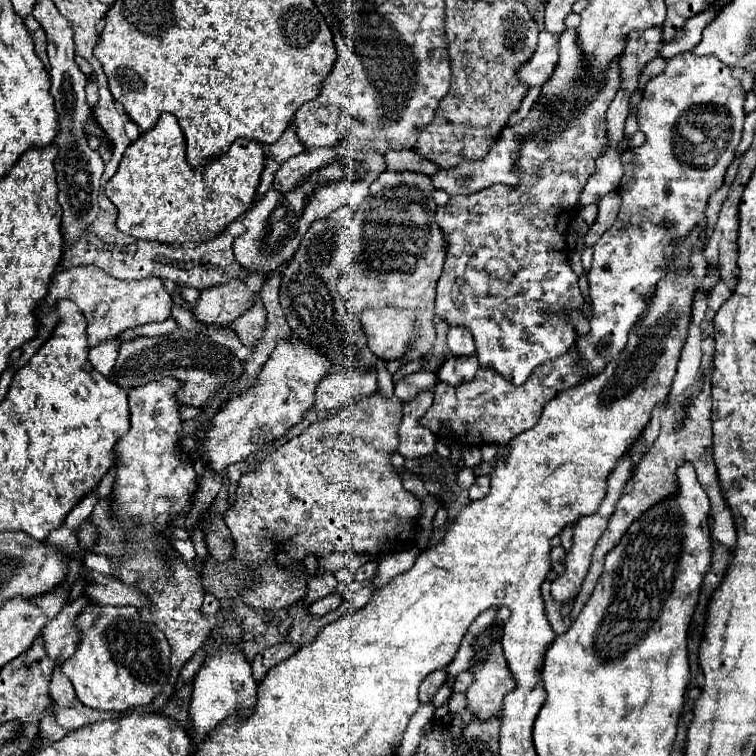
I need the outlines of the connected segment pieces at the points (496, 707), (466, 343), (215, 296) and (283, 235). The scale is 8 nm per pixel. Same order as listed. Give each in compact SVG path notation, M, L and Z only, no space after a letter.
M501 643L491 647L487 663L477 663L473 669L475 683L467 689L467 711L479 721L501 717L503 697L515 689L515 679L509 673Z
M449 327L447 345L453 355L473 355L475 353L473 335L471 331L465 331L465 327Z
M241 279L241 283L227 283L225 287L201 291L199 303L193 307L193 315L203 325L225 327L237 319L237 315L241 315L255 297L257 293L245 287L245 279Z
M339 147L305 149L299 155L287 159L277 171L271 189L255 201L245 213L245 233L233 241L233 253L237 263L249 273L277 273L279 267L289 263L295 255L301 239L313 221L329 217L335 209L349 205L357 209L369 195L369 185L385 169L383 155L345 151Z

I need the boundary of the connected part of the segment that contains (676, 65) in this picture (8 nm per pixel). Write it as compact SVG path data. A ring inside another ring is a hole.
M691 51L671 57L665 71L645 85L643 101L637 111L639 129L645 133L645 145L627 149L621 157L625 173L619 185L619 195L623 205L613 227L607 229L595 243L593 265L587 273L589 297L593 303L593 315L589 321L591 331L577 341L577 349L581 351L581 369L587 377L603 371L603 367L617 359L617 355L625 349L631 327L647 309L645 295L653 295L653 289L657 281L665 277L665 271L671 267L687 267L687 257L699 239L699 231L705 227L707 199L721 187L725 169L733 161L735 149L741 141L745 119L743 101L745 91L741 89L739 79L733 77L731 67L713 55L697 57ZM665 221L671 221L673 227L661 227ZM673 237L681 237L683 241L679 245L671 245Z

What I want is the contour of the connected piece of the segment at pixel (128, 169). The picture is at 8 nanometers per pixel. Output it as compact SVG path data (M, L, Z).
M163 113L157 125L145 131L135 143L131 143L117 167L117 173L107 181L105 193L117 207L117 229L133 235L137 239L149 239L159 243L203 243L219 233L243 215L255 201L255 191L261 179L261 171L265 169L265 153L263 145L249 139L237 139L233 147L225 153L225 157L213 161L213 165L205 167L191 167L185 161L185 137L177 119L169 113Z

